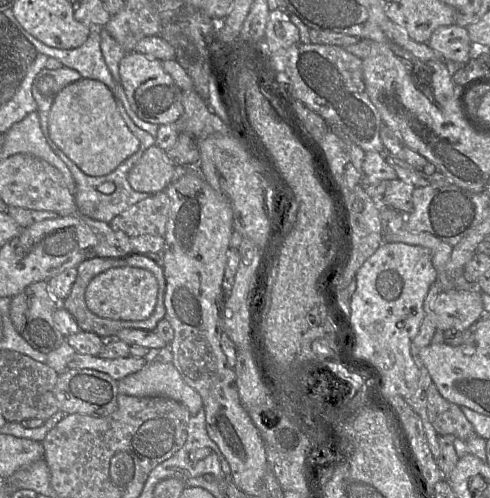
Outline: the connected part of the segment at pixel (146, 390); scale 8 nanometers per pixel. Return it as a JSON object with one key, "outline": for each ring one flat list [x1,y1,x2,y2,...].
{"outline":[[147,362,138,372,118,381,118,392,136,397,171,398,186,406,191,415,203,408,199,393,186,384,172,362]]}

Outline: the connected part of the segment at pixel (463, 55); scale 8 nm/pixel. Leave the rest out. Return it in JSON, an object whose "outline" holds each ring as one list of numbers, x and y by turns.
{"outline":[[456,24,437,28,427,44,441,54,441,58,452,66,452,71,473,57,473,43,467,28]]}

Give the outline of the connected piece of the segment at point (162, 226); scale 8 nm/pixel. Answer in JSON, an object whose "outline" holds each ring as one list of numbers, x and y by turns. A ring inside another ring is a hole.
{"outline":[[160,191,117,215,109,225,129,237,146,234,164,237,170,207,170,198,165,191]]}

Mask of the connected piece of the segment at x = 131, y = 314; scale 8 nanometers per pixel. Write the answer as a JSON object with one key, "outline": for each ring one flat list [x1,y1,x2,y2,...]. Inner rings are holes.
{"outline":[[135,267,111,268,95,276,85,291,87,307,95,315,123,321,143,321,154,312,158,299,158,282,148,270]]}

